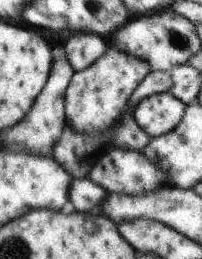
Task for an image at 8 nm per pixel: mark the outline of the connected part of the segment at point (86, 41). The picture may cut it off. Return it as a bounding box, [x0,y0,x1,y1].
[64,33,108,72]

